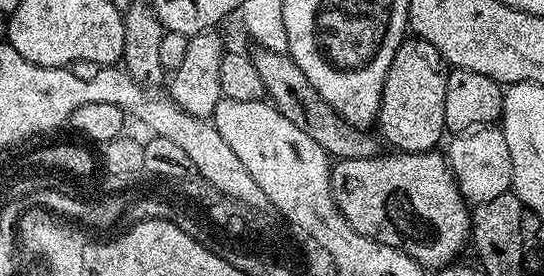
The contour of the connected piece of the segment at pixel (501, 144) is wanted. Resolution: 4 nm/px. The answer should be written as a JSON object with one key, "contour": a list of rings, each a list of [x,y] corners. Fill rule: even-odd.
{"contour":[[[498,126],[476,127],[456,134],[452,139],[455,140],[451,144],[446,144],[445,158],[468,204],[493,201],[493,197],[501,197],[511,191],[513,157],[509,157],[509,145]]]}

